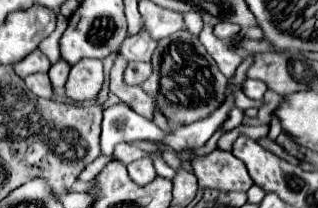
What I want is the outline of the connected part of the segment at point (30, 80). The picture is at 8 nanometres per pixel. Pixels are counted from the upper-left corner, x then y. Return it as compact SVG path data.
M34 73L34 75L28 75L24 81L26 81L28 89L32 89L32 93L36 93L38 97L54 97L54 93L56 93L48 73Z

